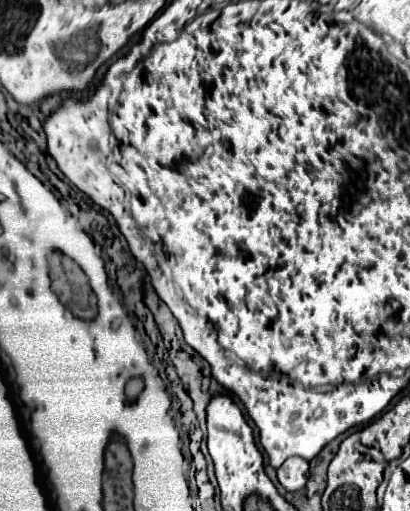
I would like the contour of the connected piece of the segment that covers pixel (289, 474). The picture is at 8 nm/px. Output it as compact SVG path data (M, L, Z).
M290 457L278 467L278 481L286 491L298 491L308 481L308 461L302 457Z

